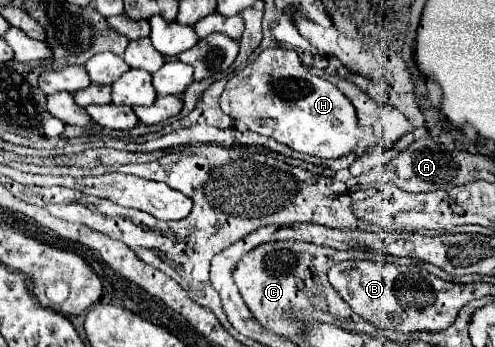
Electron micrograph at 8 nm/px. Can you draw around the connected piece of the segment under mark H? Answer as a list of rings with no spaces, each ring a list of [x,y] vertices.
[[[262,49],[242,73],[226,83],[218,105],[226,115],[242,121],[250,131],[322,159],[348,155],[362,139],[362,127],[358,125],[352,103],[336,85],[312,75],[298,53],[290,49]]]

